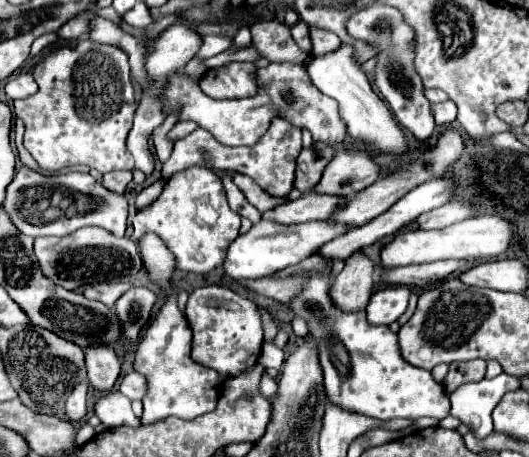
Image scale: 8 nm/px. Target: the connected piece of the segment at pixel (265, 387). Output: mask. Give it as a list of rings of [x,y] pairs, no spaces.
[[[266,372],[262,374],[262,380],[260,380],[260,392],[262,392],[262,396],[266,396],[266,398],[270,398],[270,396],[276,392],[276,380],[270,378]]]

